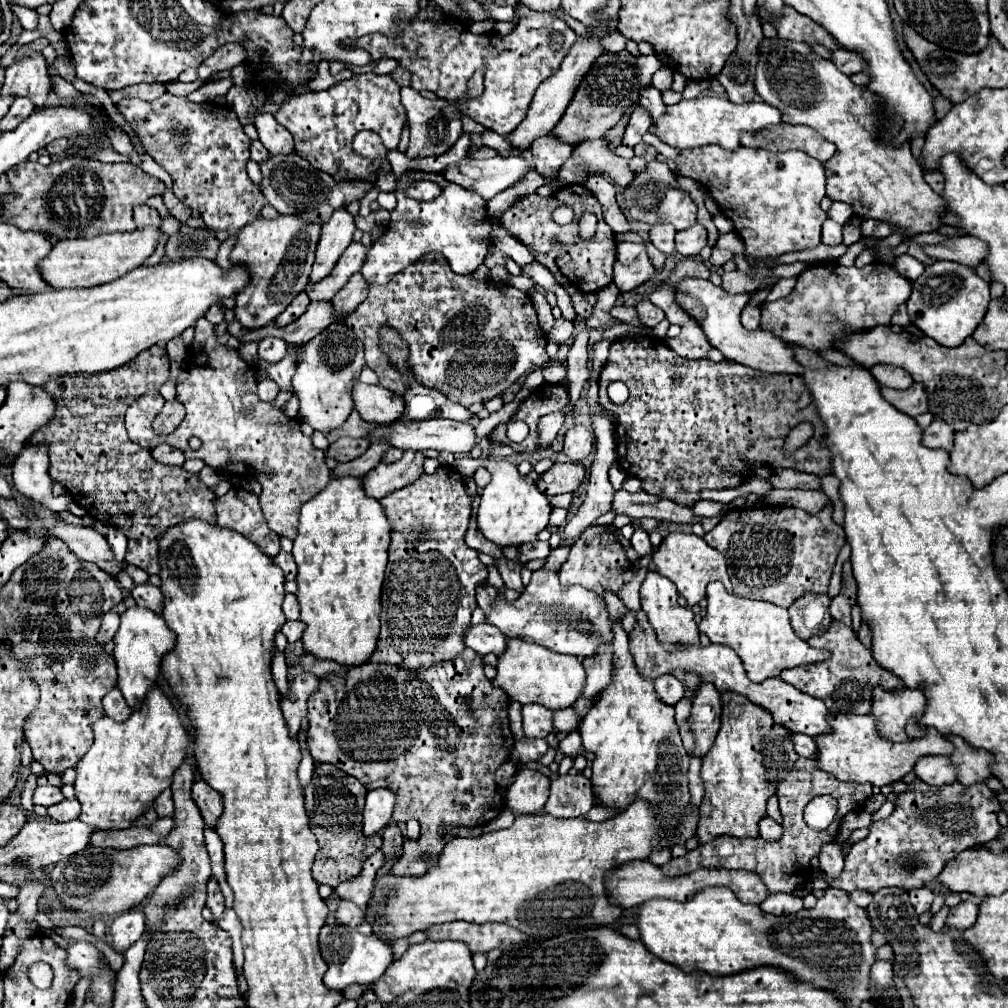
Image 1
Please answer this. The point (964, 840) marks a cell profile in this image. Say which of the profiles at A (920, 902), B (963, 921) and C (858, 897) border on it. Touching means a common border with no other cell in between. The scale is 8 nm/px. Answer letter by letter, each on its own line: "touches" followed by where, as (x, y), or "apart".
A: touches (917, 888)
B: apart
C: touches (864, 890)

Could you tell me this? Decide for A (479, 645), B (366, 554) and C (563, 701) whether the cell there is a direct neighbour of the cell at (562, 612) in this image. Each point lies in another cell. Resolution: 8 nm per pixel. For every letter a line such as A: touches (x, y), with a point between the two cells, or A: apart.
A: touches (498, 628)
B: apart
C: touches (545, 646)

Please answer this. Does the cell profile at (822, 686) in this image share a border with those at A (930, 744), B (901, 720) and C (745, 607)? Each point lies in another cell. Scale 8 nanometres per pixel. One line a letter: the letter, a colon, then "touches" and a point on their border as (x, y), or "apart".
A: touches (850, 713)
B: touches (881, 687)
C: touches (810, 663)

